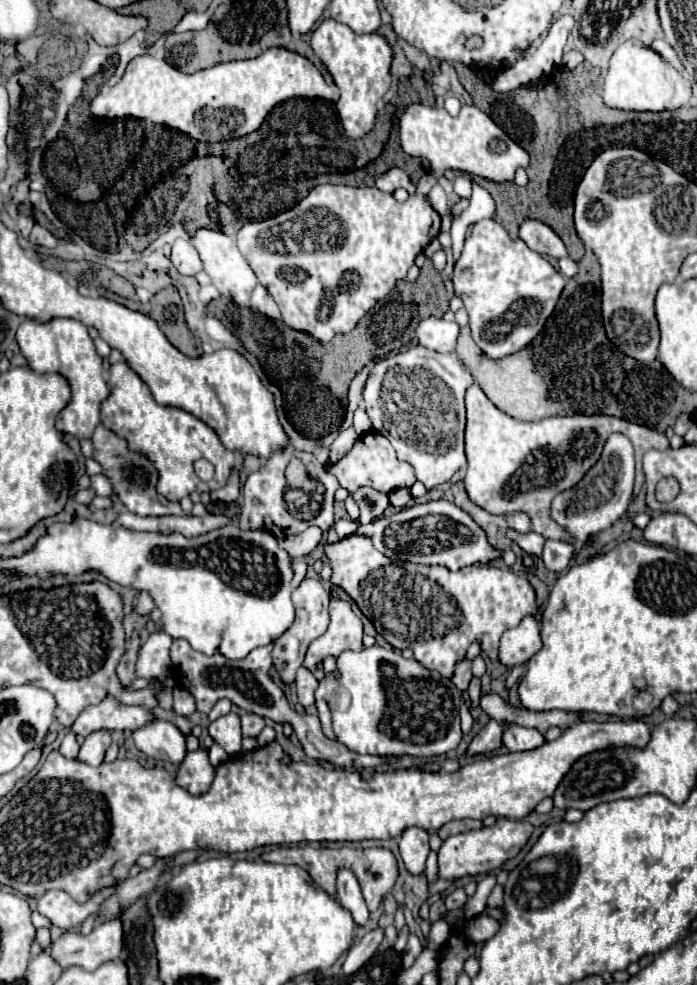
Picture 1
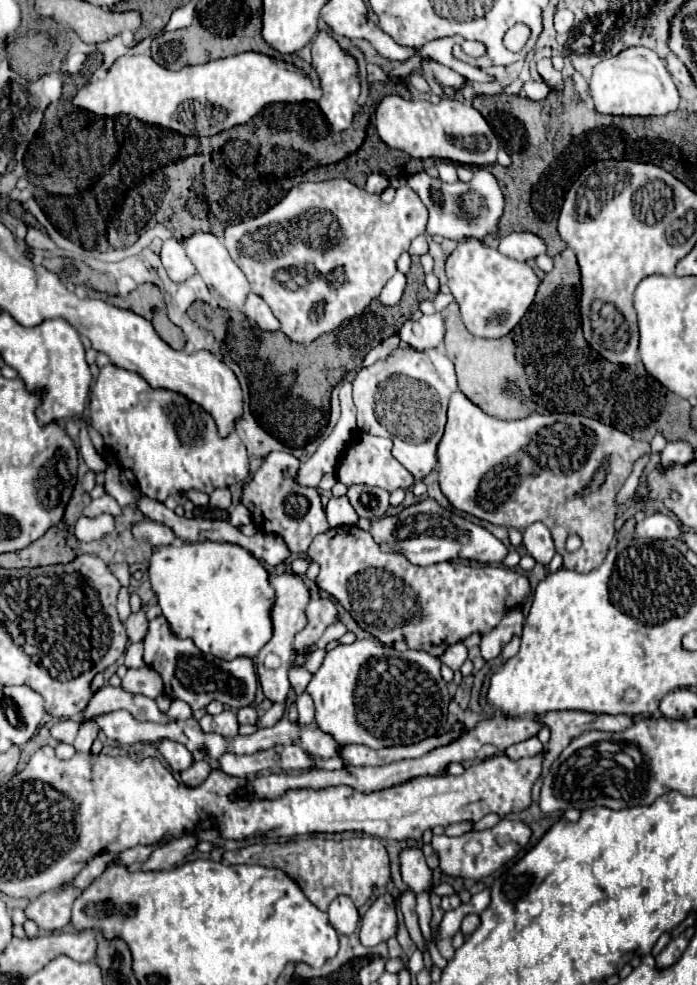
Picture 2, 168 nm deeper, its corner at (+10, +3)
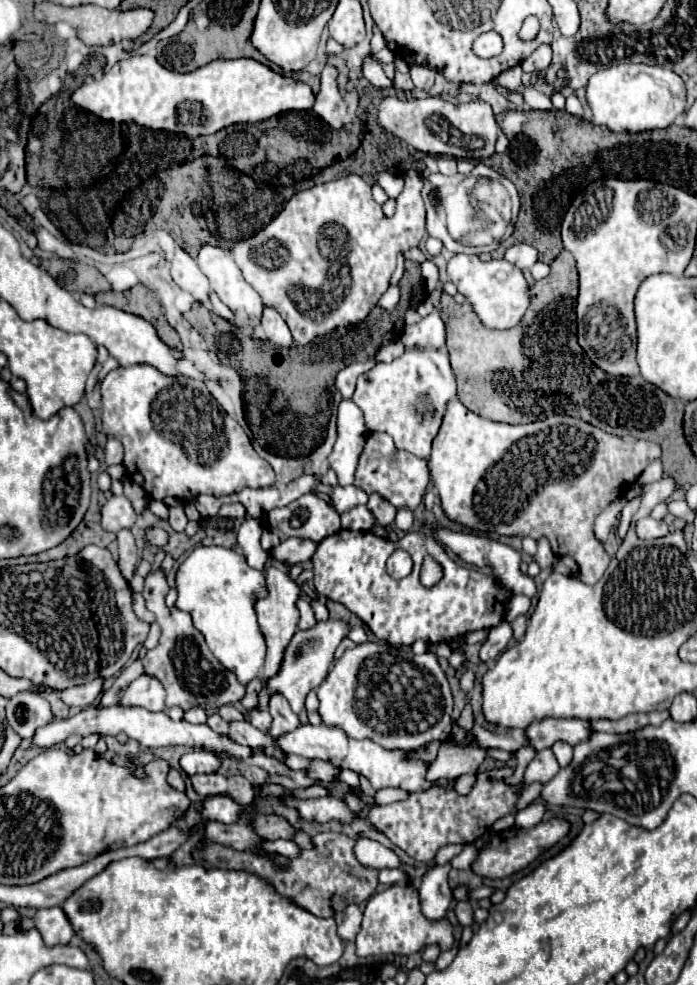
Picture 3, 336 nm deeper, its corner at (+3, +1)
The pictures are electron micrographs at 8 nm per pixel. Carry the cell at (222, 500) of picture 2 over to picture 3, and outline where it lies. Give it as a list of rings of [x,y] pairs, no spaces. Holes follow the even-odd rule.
[[[224,504],[218,512],[224,518],[244,518],[246,516],[246,508],[242,504]]]

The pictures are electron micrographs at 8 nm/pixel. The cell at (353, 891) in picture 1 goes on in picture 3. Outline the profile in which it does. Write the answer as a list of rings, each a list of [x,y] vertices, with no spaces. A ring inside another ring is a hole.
[[[350,904],[344,912],[338,912],[334,918],[338,924],[338,936],[344,942],[354,942],[362,922],[362,910],[356,904]]]

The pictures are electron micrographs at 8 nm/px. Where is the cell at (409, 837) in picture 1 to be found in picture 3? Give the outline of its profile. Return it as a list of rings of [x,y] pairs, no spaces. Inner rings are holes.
[[[432,866],[420,880],[418,898],[422,914],[428,920],[440,920],[452,902],[452,890],[448,886],[448,866]]]

